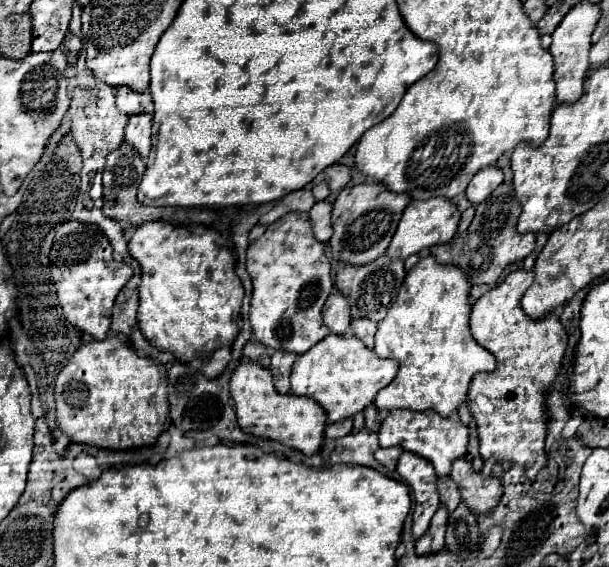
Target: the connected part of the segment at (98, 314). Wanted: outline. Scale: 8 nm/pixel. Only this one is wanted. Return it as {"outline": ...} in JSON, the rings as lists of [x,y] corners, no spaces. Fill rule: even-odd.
{"outline":[[[73,220],[63,222],[57,228],[49,260],[51,278],[57,286],[57,298],[67,320],[97,340],[107,338],[115,298],[119,290],[131,280],[133,268],[113,258],[113,248],[99,228]]]}

